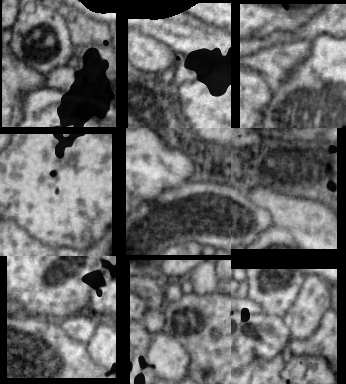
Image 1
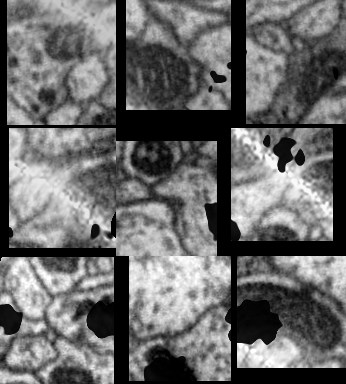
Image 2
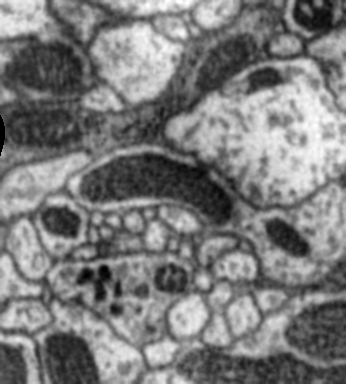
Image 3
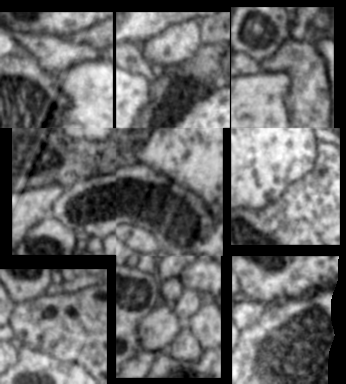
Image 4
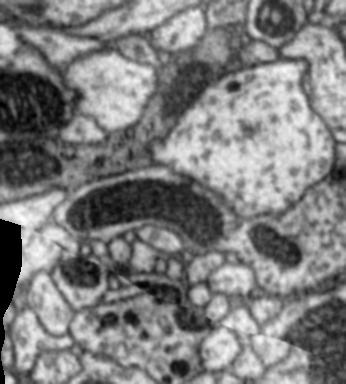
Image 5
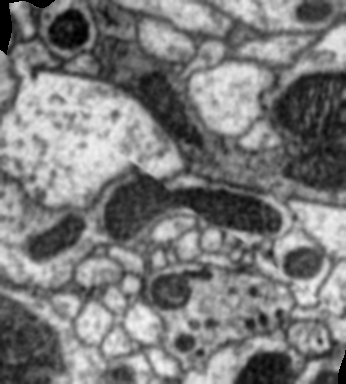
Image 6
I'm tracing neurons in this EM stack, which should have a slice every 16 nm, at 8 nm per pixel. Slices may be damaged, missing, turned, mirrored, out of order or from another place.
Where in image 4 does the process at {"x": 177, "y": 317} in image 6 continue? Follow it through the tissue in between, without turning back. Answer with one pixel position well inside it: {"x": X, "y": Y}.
{"x": 101, "y": 327}

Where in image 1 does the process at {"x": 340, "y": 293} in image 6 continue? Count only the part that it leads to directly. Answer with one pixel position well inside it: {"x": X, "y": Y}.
{"x": 313, "y": 300}

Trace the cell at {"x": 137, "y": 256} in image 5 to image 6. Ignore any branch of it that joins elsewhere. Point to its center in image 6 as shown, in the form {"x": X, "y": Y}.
{"x": 186, "y": 247}

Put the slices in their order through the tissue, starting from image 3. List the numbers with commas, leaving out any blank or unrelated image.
3, 1, 2, 5, 4, 6

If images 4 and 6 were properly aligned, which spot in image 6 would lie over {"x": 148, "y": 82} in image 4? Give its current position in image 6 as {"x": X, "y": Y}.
{"x": 189, "y": 79}

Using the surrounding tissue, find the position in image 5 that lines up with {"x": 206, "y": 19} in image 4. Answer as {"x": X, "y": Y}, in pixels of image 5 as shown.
{"x": 211, "y": 5}

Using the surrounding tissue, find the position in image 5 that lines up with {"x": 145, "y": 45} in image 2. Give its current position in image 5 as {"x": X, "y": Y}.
{"x": 16, "y": 74}

